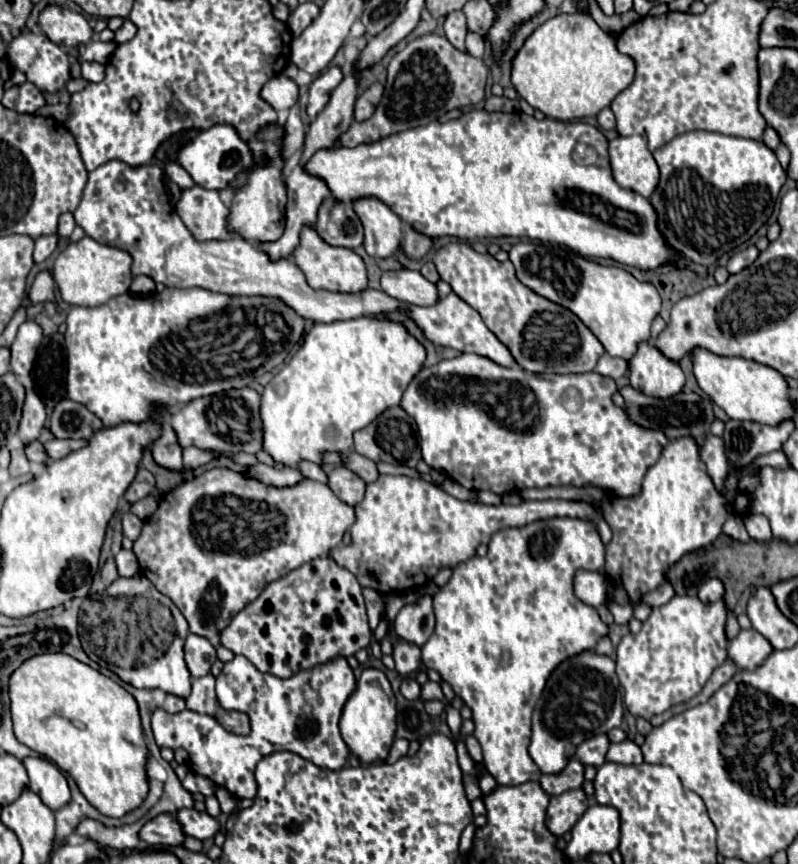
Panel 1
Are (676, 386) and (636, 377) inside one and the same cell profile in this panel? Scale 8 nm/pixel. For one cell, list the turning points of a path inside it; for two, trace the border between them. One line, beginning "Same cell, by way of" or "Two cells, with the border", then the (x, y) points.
Same cell, by way of (664, 390), (645, 372), (636, 368)

